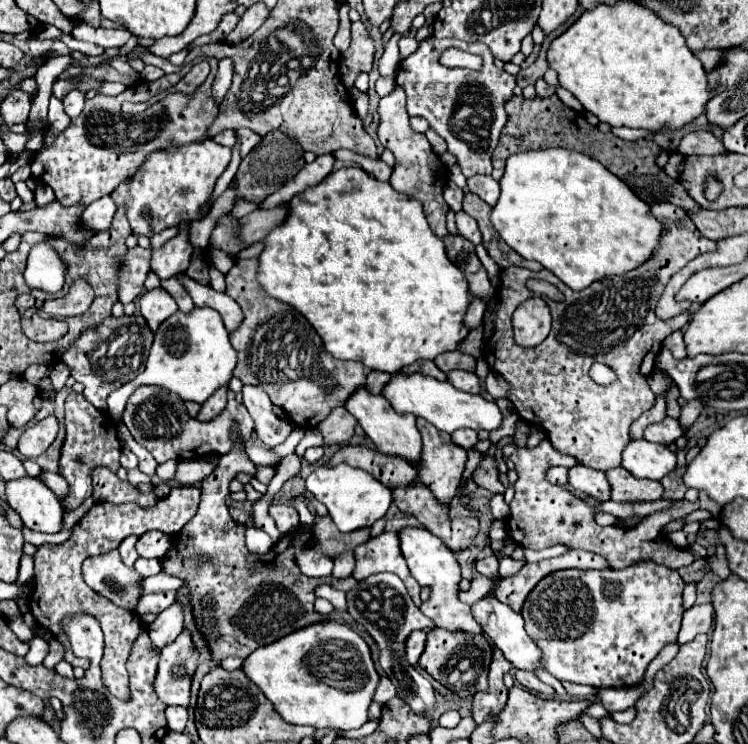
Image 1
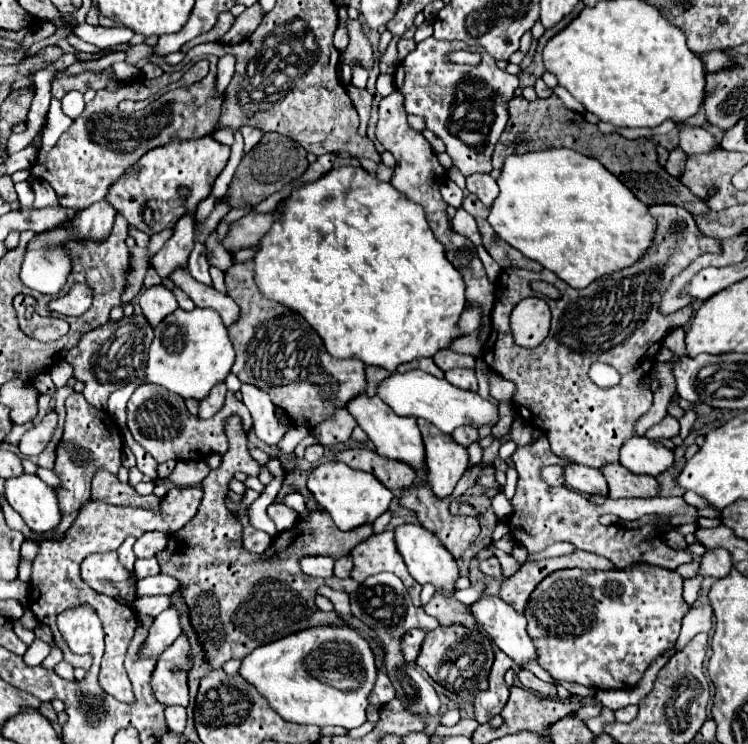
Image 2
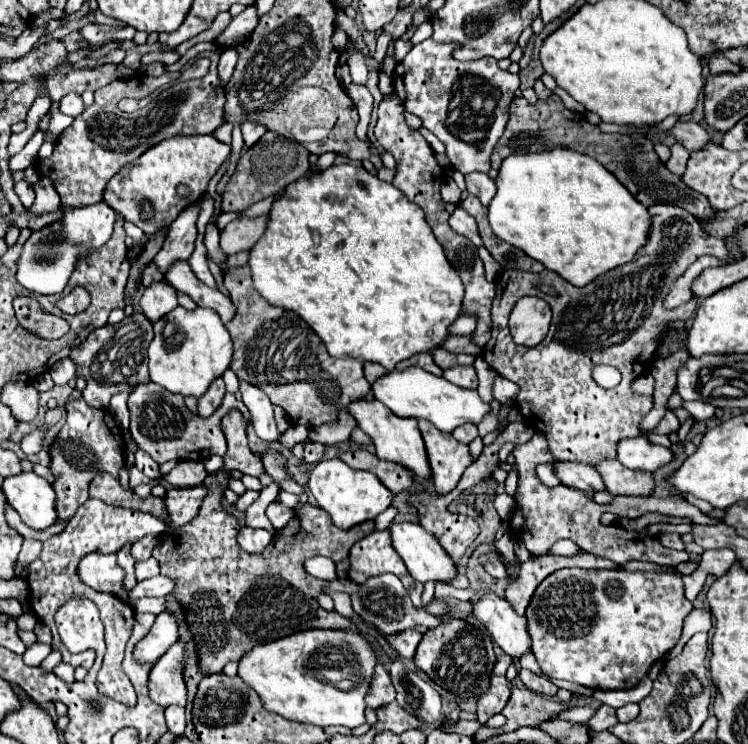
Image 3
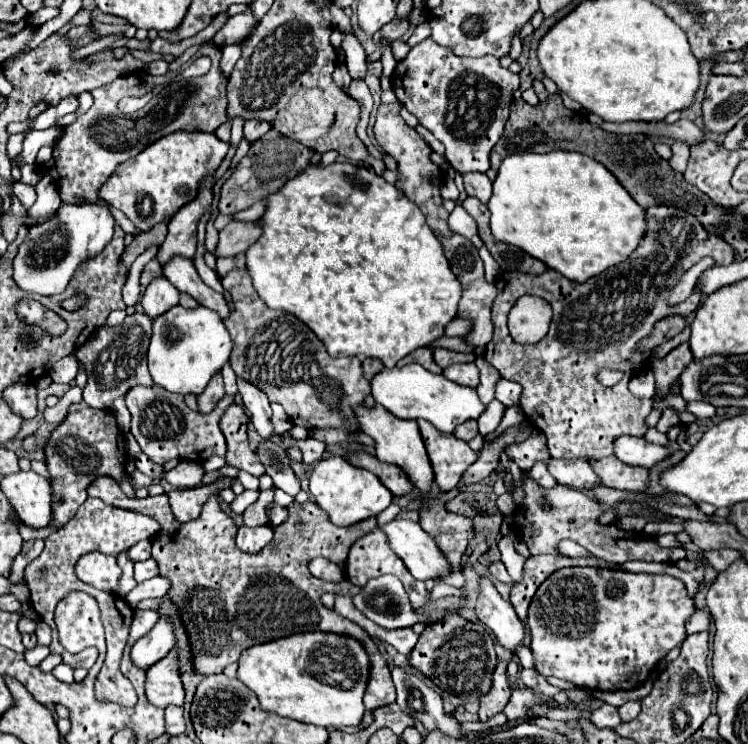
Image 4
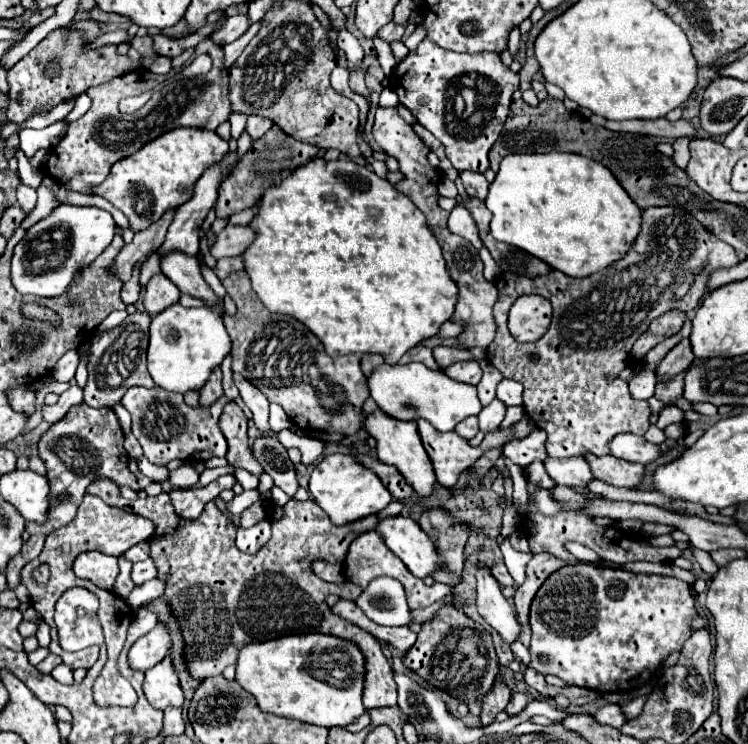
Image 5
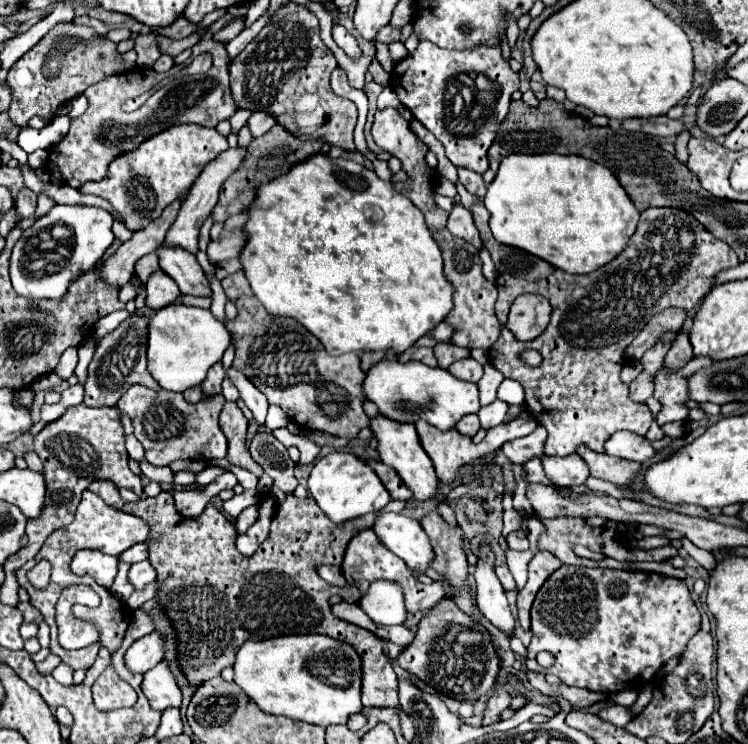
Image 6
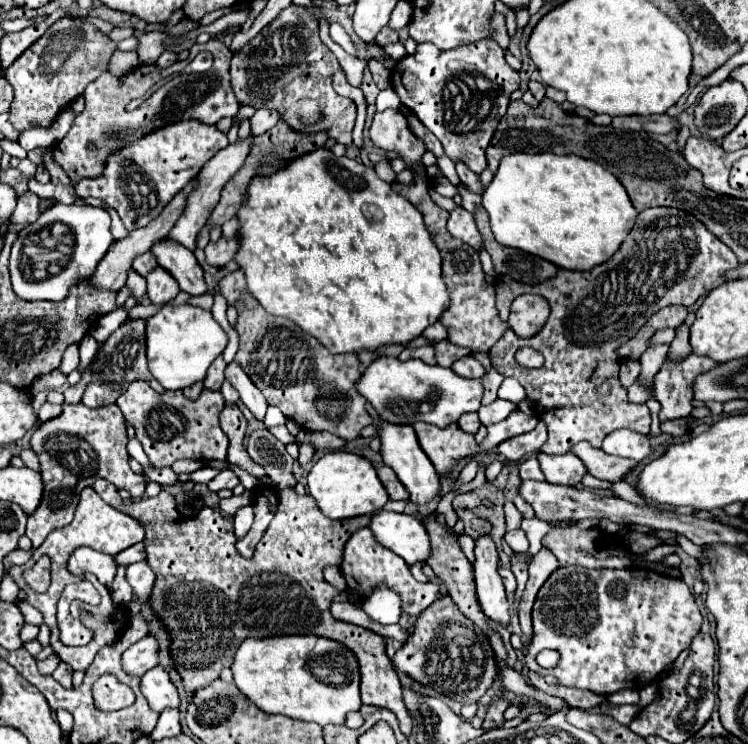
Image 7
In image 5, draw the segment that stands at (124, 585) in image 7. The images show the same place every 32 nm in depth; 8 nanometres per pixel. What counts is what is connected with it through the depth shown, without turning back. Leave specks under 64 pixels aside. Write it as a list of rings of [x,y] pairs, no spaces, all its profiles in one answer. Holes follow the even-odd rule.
[[[122,556],[118,558],[118,564],[120,564],[120,574],[118,574],[118,578],[116,578],[116,584],[114,584],[112,592],[114,592],[118,598],[126,600],[128,594],[134,590],[134,582],[130,580],[130,568],[132,568],[132,564],[126,562]]]

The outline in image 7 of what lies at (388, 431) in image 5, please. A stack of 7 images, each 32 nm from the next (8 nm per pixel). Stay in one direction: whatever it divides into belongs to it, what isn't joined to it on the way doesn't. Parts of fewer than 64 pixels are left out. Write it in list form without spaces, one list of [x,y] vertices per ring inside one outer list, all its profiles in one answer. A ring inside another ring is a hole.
[[[380,422],[378,434],[380,434],[380,440],[382,440],[382,448],[380,448],[382,460],[384,460],[386,466],[390,466],[396,472],[398,480],[404,484],[404,488],[410,494],[410,502],[424,506],[424,504],[430,504],[432,500],[438,500],[440,498],[440,476],[434,470],[434,464],[422,452],[414,428],[410,424]]]

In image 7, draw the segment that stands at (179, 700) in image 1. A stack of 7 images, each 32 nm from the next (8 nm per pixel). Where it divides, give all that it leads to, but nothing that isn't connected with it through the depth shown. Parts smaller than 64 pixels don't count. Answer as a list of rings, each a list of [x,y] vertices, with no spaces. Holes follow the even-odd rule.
[[[162,666],[148,670],[140,678],[140,690],[154,712],[162,712],[164,708],[178,708],[180,704],[178,690],[170,682],[170,676],[162,670]]]

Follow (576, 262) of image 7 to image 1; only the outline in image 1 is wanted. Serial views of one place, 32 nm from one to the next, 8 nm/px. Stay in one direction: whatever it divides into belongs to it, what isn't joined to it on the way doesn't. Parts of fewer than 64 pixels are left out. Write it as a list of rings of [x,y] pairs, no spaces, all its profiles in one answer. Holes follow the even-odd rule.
[[[548,148],[548,150],[534,150],[534,152],[522,152],[522,154],[514,154],[506,160],[506,168],[504,168],[504,176],[500,180],[500,200],[496,202],[496,206],[492,208],[492,216],[490,222],[496,228],[496,232],[500,234],[500,238],[516,252],[520,252],[524,258],[528,260],[536,260],[540,262],[546,270],[554,272],[564,284],[568,284],[574,290],[584,290],[588,288],[592,282],[604,278],[604,276],[614,276],[614,274],[622,274],[626,270],[632,270],[636,266],[640,266],[644,260],[650,258],[652,252],[656,252],[658,248],[658,236],[660,236],[660,222],[656,218],[652,218],[650,208],[646,202],[642,202],[624,182],[620,182],[618,176],[612,176],[612,172],[608,172],[598,160],[592,160],[580,152],[572,152],[566,148]]]

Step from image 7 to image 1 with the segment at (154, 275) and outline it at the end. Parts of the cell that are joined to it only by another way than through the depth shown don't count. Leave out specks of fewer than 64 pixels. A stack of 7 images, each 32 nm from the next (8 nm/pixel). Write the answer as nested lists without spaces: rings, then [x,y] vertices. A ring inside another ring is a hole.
[[[154,288],[148,290],[146,294],[140,296],[138,300],[140,304],[140,312],[146,318],[148,326],[152,328],[152,332],[156,332],[156,328],[168,318],[172,316],[178,308],[176,302],[172,300],[172,296],[168,296],[168,292],[164,292],[164,288]]]

